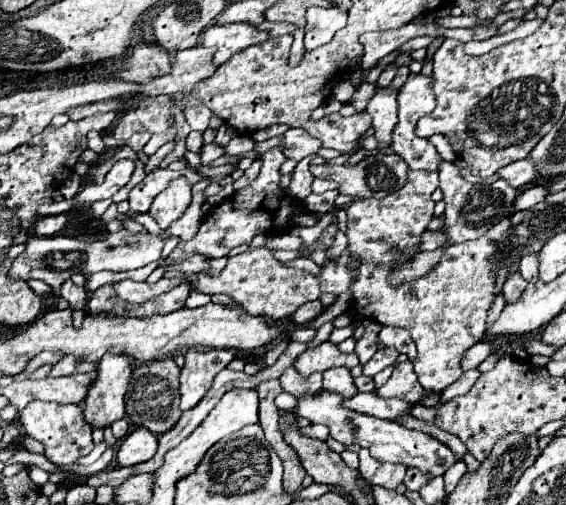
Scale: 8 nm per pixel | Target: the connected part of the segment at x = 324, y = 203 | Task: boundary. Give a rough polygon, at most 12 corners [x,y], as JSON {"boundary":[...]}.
{"boundary":[[338,191],[312,193],[302,201],[312,213],[332,209]]}

